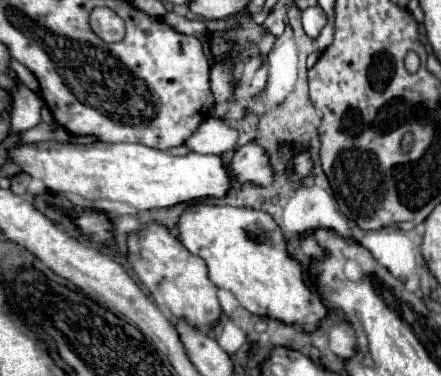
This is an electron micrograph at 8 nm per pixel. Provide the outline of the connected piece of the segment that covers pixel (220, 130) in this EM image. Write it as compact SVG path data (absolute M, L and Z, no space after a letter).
M208 118L186 140L186 146L198 154L224 154L238 144L238 132L218 118Z

